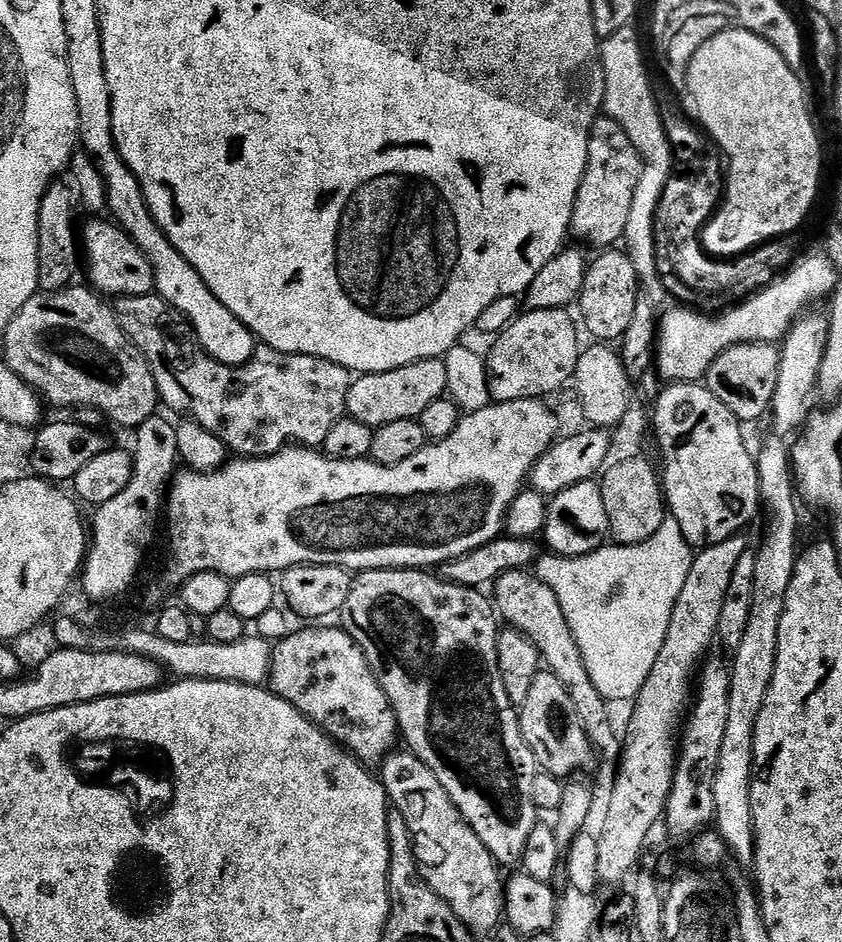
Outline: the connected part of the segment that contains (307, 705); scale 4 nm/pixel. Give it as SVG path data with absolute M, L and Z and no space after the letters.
M335 627L304 628L301 632L292 630L284 639L275 641L267 687L278 698L290 702L290 706L294 706L307 720L319 726L330 739L351 752L357 760L383 761L398 744L396 716L386 698L384 687L380 685L378 678L372 673L372 667L368 665L369 653L356 644L354 638L350 638L350 634L345 632L343 627Z

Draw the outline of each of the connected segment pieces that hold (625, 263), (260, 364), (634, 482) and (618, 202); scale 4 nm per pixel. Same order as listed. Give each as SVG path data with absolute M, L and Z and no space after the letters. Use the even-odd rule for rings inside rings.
M604 250L597 256L600 257L589 263L586 278L582 282L578 301L581 316L579 319L582 321L583 331L585 333L588 331L593 336L591 338L593 341L619 342L630 327L634 306L641 291L640 280L625 251ZM582 319L584 319L584 324Z
M155 294L147 296L121 296L115 301L114 311L118 326L129 338L149 364L150 370L153 372L154 382L157 384L157 394L159 403L166 406L172 412L184 412L185 417L198 421L202 426L206 426L206 430L210 430L210 434L218 434L218 438L222 438L222 442L228 447L229 453L235 454L240 458L251 458L254 456L269 456L280 451L281 448L287 448L293 442L300 446L320 446L323 445L326 434L330 432L330 426L334 426L334 422L345 419L346 409L348 407L348 391L352 385L354 376L348 369L338 366L334 362L326 362L326 358L314 358L313 356L303 356L302 354L286 354L279 352L267 346L257 347L256 353L245 362L235 368L234 366L226 366L222 362L218 362L214 358L210 358L200 346L200 341L196 339L196 334L192 330L192 325L185 320L184 315L179 309L172 308L164 299Z
M638 456L609 465L601 475L600 489L608 518L611 541L620 545L640 545L658 532L666 519L661 481L657 471L646 460Z
M605 114L597 115L588 135L586 170L578 186L570 229L571 235L581 240L581 245L593 244L596 250L604 250L623 241L634 190L643 168L642 155L634 148L622 126Z

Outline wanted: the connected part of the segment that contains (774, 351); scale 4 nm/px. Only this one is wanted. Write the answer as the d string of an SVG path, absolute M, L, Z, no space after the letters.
M775 343L731 344L722 350L708 370L706 385L719 402L732 411L741 422L760 420L769 415L772 392L775 390L776 370L780 352Z

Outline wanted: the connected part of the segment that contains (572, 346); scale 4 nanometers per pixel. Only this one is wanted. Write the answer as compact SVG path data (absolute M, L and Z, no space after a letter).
M533 308L517 315L515 320L495 337L496 345L493 346L492 353L487 353L486 356L488 394L493 401L514 402L515 400L548 398L551 392L558 391L567 380L569 383L573 379L576 363L582 351L582 343L580 344L581 333L578 331L577 321L575 319L572 321L568 315L569 313L562 308L550 310Z

